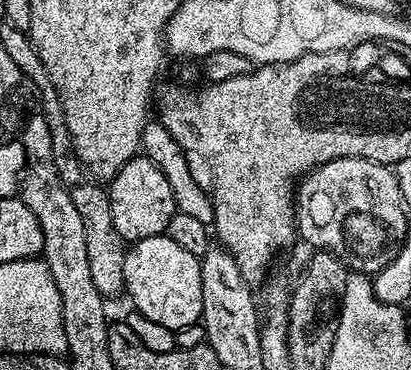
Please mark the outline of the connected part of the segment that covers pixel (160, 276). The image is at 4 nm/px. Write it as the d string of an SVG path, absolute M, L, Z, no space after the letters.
M168 234L147 237L132 244L125 252L123 277L127 296L143 317L159 325L167 325L167 329L174 333L200 320L203 309L200 258L175 245Z

